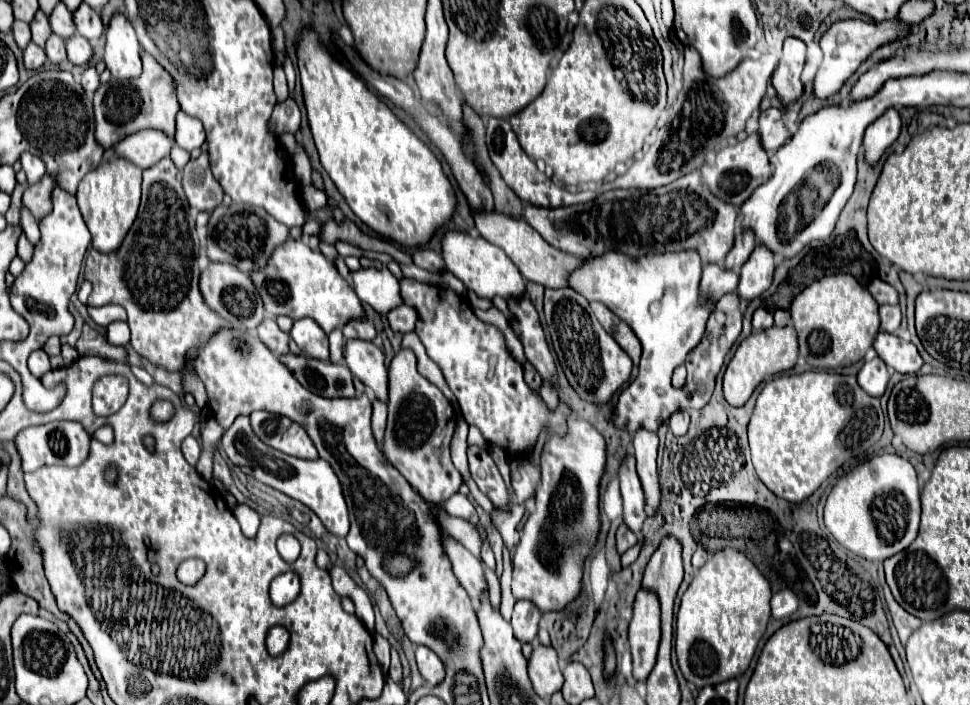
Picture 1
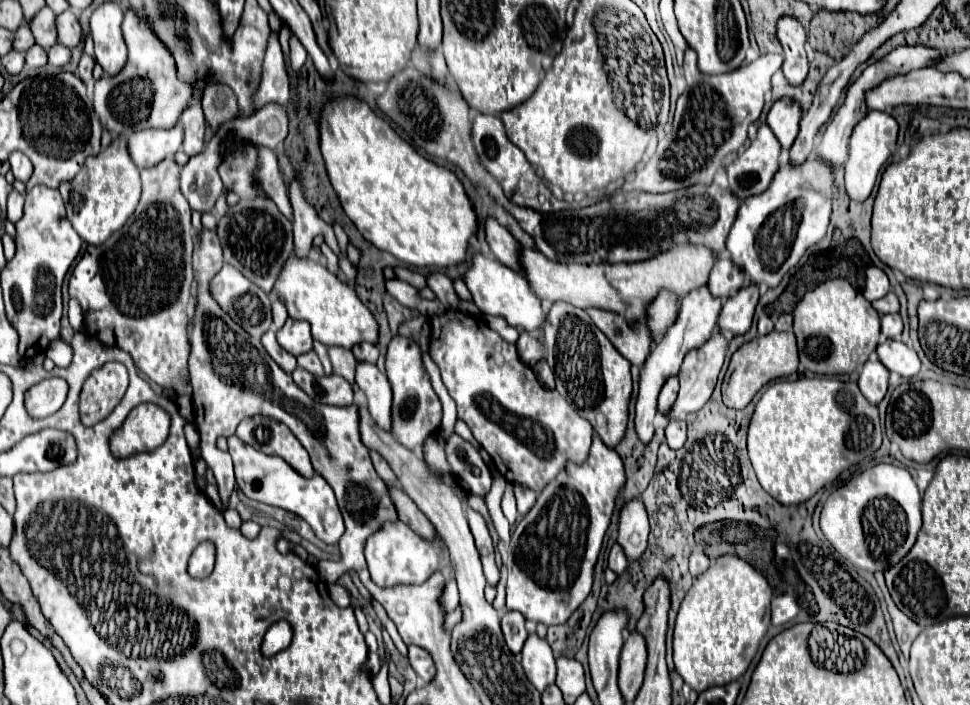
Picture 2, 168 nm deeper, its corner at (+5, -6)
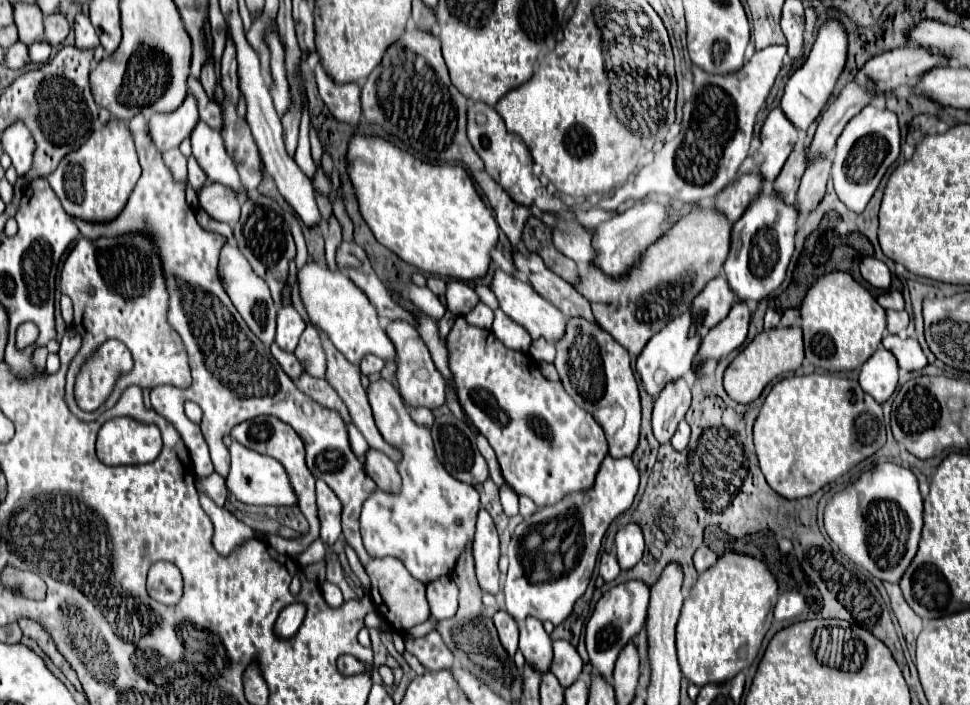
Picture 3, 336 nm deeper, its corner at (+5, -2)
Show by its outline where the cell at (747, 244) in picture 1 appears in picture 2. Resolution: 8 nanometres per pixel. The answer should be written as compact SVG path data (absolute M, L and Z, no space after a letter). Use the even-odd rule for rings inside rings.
M720 258L714 264L714 268L710 272L710 280L708 280L710 292L714 296L720 296L722 300L732 296L744 284L746 284L746 278L742 278L742 270L738 270L734 266L734 262L730 262L730 258Z

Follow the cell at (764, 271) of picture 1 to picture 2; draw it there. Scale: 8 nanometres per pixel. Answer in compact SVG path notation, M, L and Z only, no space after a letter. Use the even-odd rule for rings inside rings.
M746 284L738 294L732 294L720 312L718 328L730 336L748 332L754 316L754 308L758 304L758 286Z

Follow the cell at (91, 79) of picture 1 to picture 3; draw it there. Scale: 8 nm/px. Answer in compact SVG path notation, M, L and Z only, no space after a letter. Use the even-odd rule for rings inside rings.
M78 12L74 18L74 34L78 48L96 48L100 44L98 34L94 32L94 26L84 12Z

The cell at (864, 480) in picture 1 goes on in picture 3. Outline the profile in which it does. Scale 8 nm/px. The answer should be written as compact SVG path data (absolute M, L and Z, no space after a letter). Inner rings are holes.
M892 462L878 464L832 496L824 510L824 526L830 540L852 562L866 568L878 580L898 584L914 560L922 532L922 496L916 476Z

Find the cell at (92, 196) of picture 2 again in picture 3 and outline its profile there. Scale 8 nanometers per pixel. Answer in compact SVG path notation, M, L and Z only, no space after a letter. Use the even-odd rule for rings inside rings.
M112 118L100 130L90 134L90 138L78 150L72 150L66 154L66 158L62 158L54 174L50 174L48 184L60 198L68 216L102 222L112 220L122 212L138 178L140 164L132 134L124 122Z

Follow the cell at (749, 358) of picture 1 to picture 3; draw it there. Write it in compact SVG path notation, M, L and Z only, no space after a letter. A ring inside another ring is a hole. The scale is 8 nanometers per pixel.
M800 326L772 328L766 332L760 332L726 368L724 388L728 396L738 404L750 404L762 394L768 382L772 382L780 374L794 372L796 368L802 366L802 360L804 360L804 342L802 342Z

